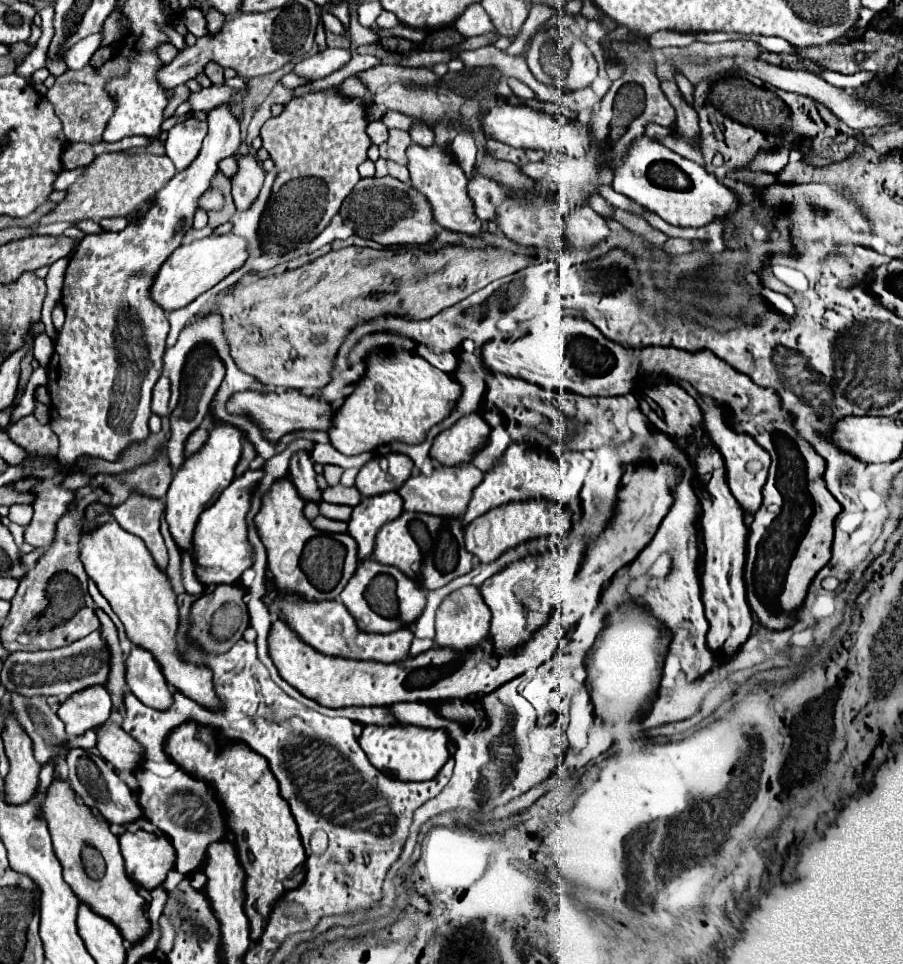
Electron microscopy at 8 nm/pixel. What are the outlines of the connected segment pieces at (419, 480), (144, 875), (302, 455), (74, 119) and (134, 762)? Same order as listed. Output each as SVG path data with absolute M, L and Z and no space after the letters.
M436 466L432 476L416 476L416 478L408 478L404 482L404 486L398 490L398 494L404 500L404 510L408 512L424 512L424 514L432 514L432 516L440 516L440 518L462 518L468 502L472 500L472 490L484 480L484 474L474 466L452 466L452 468L444 468L444 466Z
M144 830L124 832L120 836L120 850L128 878L146 890L158 888L176 864L176 850L162 834Z
M298 452L290 462L290 480L304 502L322 502L322 490L316 484L316 472L306 452Z
M114 58L114 60L108 60L100 70L94 70L92 66L84 66L78 72L68 70L60 78L56 78L54 86L46 92L46 98L48 102L52 102L54 112L62 122L64 136L70 142L90 142L90 144L100 142L100 132L104 132L104 124L112 116L112 106L114 106L112 98L104 94L104 82L110 76L124 74L124 70L128 70L128 64L124 62L124 58Z
M106 722L98 730L98 752L116 772L134 772L144 760L144 748L118 724Z

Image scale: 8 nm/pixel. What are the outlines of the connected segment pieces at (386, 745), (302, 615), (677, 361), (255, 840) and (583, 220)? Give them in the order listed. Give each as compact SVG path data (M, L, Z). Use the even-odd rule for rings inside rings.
M410 724L368 726L362 730L358 742L374 768L402 782L432 780L450 758L448 734L444 730L426 730L420 726L410 726Z
M268 582L268 594L264 596L264 602L268 602L268 608L272 614L276 614L280 620L284 620L306 644L310 644L314 650L328 654L328 656L340 656L340 658L352 658L352 660L374 660L384 664L398 664L404 660L404 656L410 650L412 644L412 630L404 628L396 634L368 634L358 630L354 618L344 610L342 602L306 602L296 596L278 596L274 590L274 584Z
M538 318L532 322L532 336L514 342L490 342L484 346L484 362L490 370L524 378L526 382L538 384L542 388L552 390L570 390L580 396L622 396L634 392L636 388L652 386L658 378L668 378L670 382L688 382L700 396L712 400L728 402L728 424L734 432L752 436L770 456L772 464L768 470L768 480L764 484L764 502L762 508L754 514L754 522L750 524L748 544L746 544L746 562L744 562L744 584L746 584L746 602L750 612L756 616L756 624L766 630L784 630L794 624L792 612L796 612L808 592L810 582L818 574L820 568L830 560L830 548L834 538L834 520L840 514L842 506L828 492L824 484L824 458L816 454L812 444L808 444L794 428L794 418L788 410L784 410L780 396L774 388L762 388L754 384L746 374L736 372L732 366L716 358L714 354L704 352L684 352L678 348L624 348L616 346L616 342L608 342L590 322L582 318L564 318L560 322L560 330L552 332L546 328L546 318Z
M192 722L178 726L170 734L166 754L182 770L192 772L216 788L218 798L228 810L228 824L236 834L234 844L246 874L244 912L250 922L250 940L258 942L274 908L272 902L298 888L306 876L304 846L300 842L300 834L296 830L296 822L288 810L288 804L280 798L278 782L268 770L268 762L264 762L260 754L248 750L244 744L220 748L212 730L196 726Z
M582 206L582 210L576 210L576 214L568 216L564 228L568 232L568 240L582 250L590 250L610 236L606 220L590 206Z

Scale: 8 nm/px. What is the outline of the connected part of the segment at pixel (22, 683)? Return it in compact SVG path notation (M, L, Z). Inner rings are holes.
M92 632L68 646L46 652L14 652L4 662L2 684L6 690L20 690L20 694L60 696L68 698L92 686L106 686L110 672L110 648L100 632Z

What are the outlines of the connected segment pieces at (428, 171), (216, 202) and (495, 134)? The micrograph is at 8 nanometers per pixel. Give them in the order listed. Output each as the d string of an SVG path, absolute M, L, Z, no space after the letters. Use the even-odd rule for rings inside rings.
M412 144L408 148L408 170L410 170L410 180L416 186L416 190L420 190L428 198L428 202L432 204L434 218L440 226L444 226L446 230L458 232L458 234L480 236L482 222L474 214L474 204L466 192L468 180L448 150L444 150L436 144L430 148L422 148L418 144Z
M208 188L198 198L198 208L202 208L204 212L216 212L216 210L222 210L222 206L224 206L224 196L216 188Z
M510 104L492 106L484 116L484 132L492 136L494 140L504 142L514 148L522 148L522 150L532 148L532 150L544 150L544 152L562 150L570 156L586 154L586 148L592 144L590 132L584 124L568 122L564 126L560 118L556 118L554 114L542 114L542 112L532 110L530 106L510 106Z

